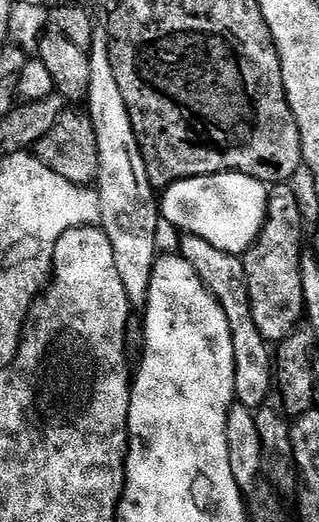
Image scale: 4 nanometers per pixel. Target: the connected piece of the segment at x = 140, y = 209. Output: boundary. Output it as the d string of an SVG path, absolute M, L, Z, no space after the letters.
M107 22L97 23L91 36L88 69L90 82L86 93L88 100L87 115L91 117L94 130L97 132L98 158L100 159L100 221L99 227L105 236L111 236L110 246L116 244L114 262L120 260L118 278L122 286L132 288L128 295L129 305L143 305L148 296L148 287L152 273L148 264L153 267L158 259L158 200L154 189L147 178L147 166L137 147L134 126L118 87L118 78L114 77L114 66L110 54L111 33Z

